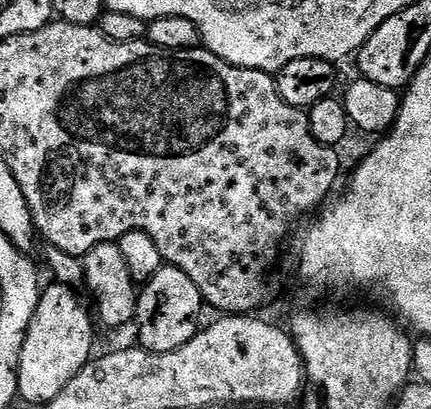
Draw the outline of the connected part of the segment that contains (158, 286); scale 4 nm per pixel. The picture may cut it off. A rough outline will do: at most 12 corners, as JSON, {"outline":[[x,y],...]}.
{"outline":[[163,266],[143,284],[139,346],[170,353],[196,336],[198,285]]}

